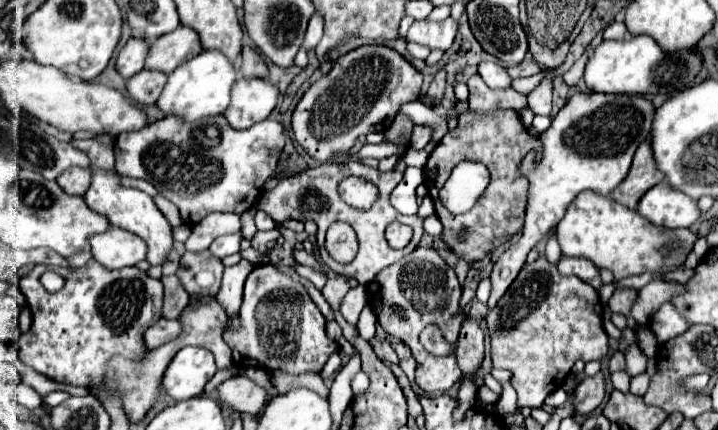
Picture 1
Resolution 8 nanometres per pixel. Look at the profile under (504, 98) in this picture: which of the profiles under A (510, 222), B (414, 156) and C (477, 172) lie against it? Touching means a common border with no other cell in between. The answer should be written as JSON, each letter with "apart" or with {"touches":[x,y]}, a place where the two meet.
{"A":{"touches":[494,110]},"B":"apart","C":"apart"}

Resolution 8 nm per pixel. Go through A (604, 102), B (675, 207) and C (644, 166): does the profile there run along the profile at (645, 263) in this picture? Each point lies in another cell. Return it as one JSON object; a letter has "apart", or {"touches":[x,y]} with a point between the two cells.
{"A":{"touches":[574,199]},"B":{"touches":[657,224]},"C":{"touches":[621,204]}}

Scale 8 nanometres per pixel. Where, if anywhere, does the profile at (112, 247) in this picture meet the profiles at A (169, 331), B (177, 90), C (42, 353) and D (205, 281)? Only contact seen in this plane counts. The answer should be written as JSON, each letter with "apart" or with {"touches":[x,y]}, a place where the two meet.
{"A":"apart","B":"apart","C":{"touches":[112,269]},"D":"apart"}

